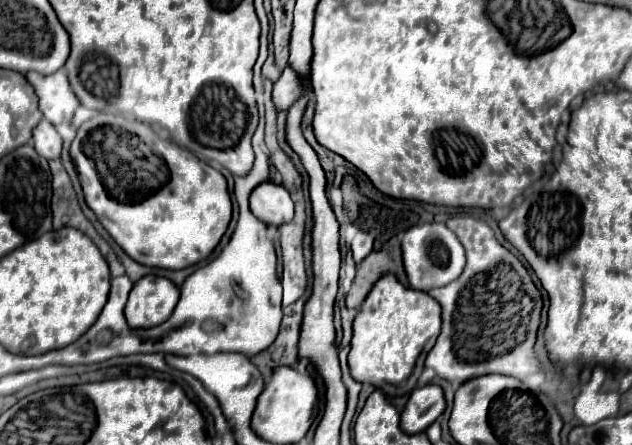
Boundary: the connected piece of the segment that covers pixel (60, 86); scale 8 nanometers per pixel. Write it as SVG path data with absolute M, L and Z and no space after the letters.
M64 69L56 71L54 75L26 73L26 79L38 95L38 109L42 111L44 119L48 119L52 125L72 121L74 111L80 103L72 93L70 83L66 81Z

